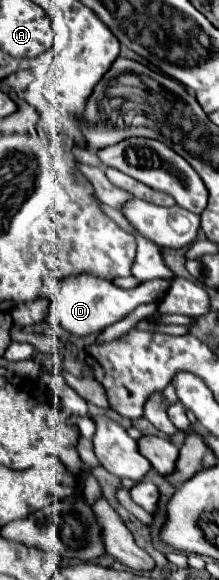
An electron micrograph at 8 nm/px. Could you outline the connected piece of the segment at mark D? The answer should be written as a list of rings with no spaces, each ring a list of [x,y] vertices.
[[[82,274],[82,278],[66,278],[66,282],[62,282],[60,296],[52,302],[52,312],[60,318],[60,324],[66,332],[82,338],[82,336],[100,332],[106,326],[126,318],[134,308],[138,308],[142,304],[162,302],[162,298],[170,290],[170,286],[172,286],[170,278],[156,278],[156,280],[140,282],[138,286],[126,290],[126,288],[114,286],[112,282]]]

